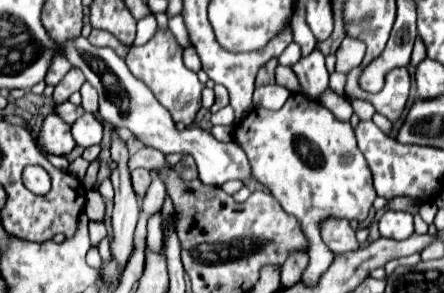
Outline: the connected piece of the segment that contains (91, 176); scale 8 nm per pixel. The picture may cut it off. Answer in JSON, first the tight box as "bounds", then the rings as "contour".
{"bounds":[82,161,100,191],"contour":[[[94,161],[89,165],[85,178],[82,181],[86,191],[89,191],[89,187],[94,186],[96,184],[99,167],[100,167],[99,161]]]}

